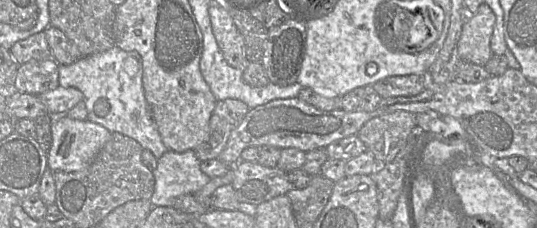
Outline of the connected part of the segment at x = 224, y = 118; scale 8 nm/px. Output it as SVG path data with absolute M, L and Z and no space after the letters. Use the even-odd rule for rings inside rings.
M238 99L217 101L209 121L208 138L194 149L198 159L206 161L218 158L231 132L242 122L249 110L247 104Z

